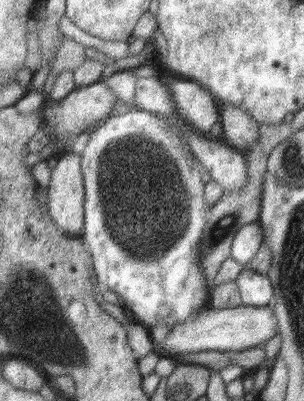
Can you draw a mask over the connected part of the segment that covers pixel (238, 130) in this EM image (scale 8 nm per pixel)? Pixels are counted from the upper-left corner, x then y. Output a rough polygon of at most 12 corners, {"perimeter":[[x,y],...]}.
{"perimeter":[[217,101],[222,137],[235,149],[258,142],[258,126],[242,108]]}

